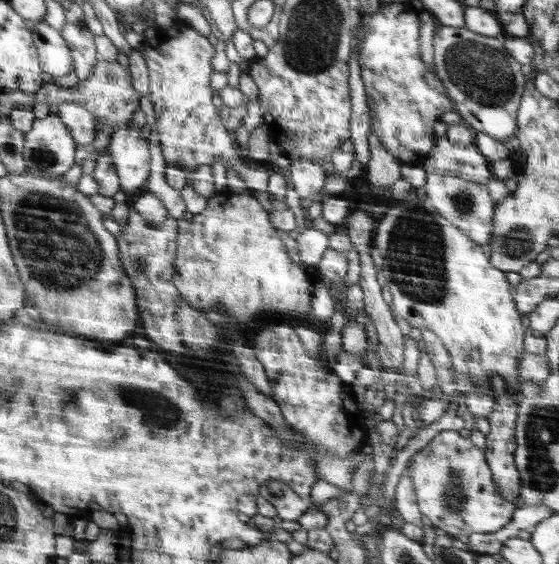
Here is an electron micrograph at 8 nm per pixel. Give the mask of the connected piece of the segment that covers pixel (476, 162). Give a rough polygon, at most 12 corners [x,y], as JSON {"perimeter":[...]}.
{"perimeter":[[445,135],[421,164],[426,173],[486,184],[489,160]]}

